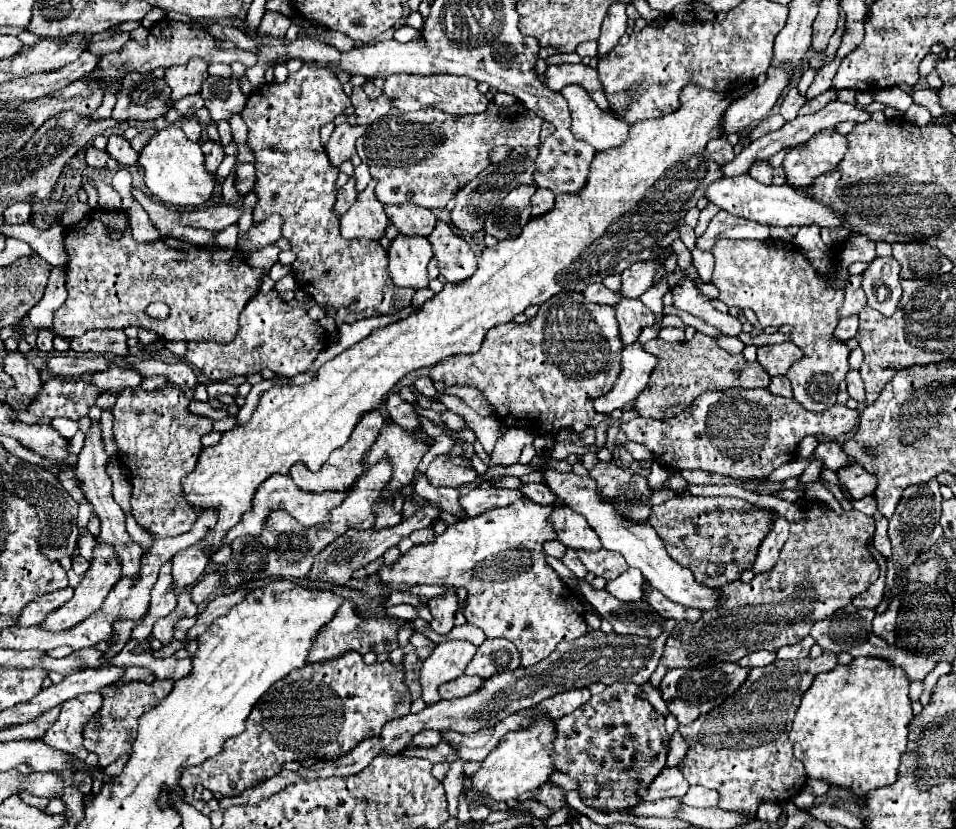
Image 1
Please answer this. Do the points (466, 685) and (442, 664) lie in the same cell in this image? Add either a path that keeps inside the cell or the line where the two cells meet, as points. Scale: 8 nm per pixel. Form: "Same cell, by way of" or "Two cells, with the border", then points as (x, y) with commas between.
Two cells, with the border (442, 700), (442, 697), (439, 695), (439, 689), (449, 681), (454, 681), (465, 674)

